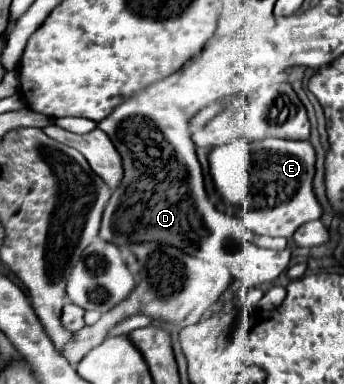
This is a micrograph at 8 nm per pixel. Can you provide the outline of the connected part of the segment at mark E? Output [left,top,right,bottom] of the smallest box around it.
[246,138,322,238]

